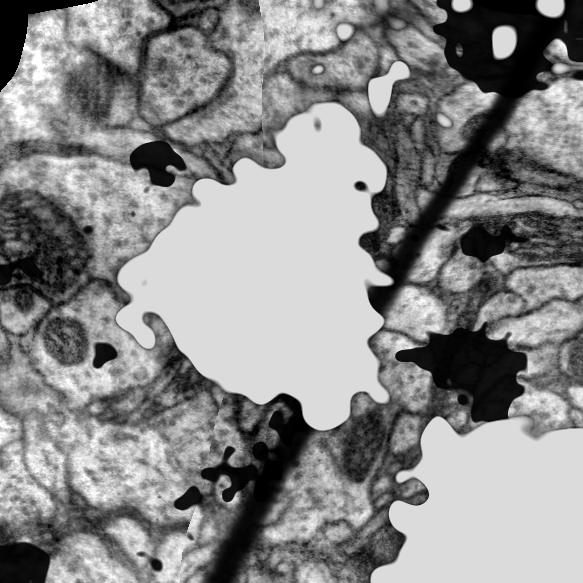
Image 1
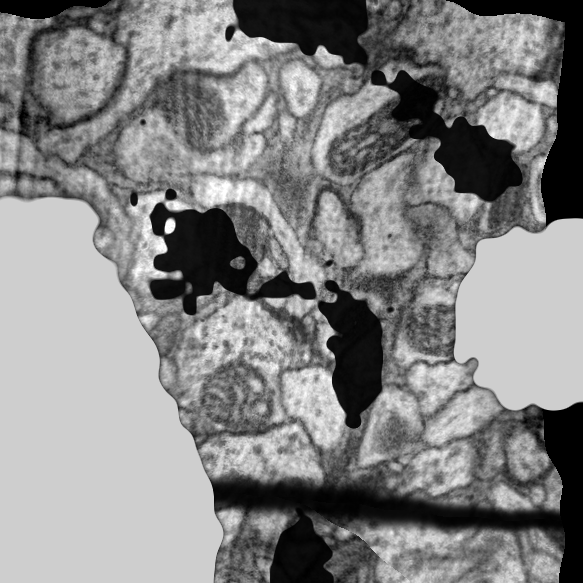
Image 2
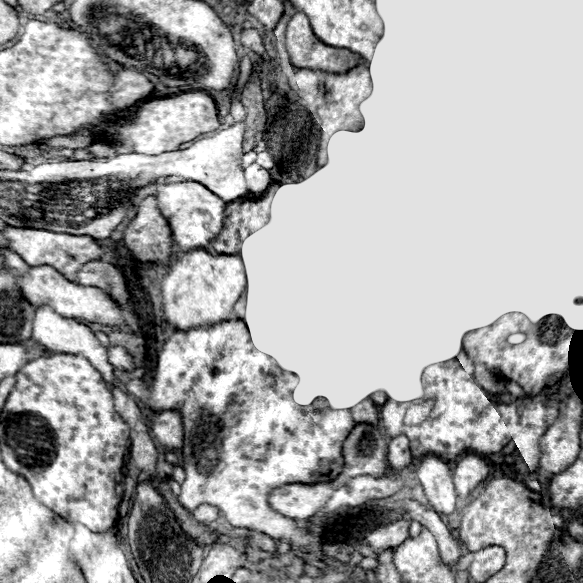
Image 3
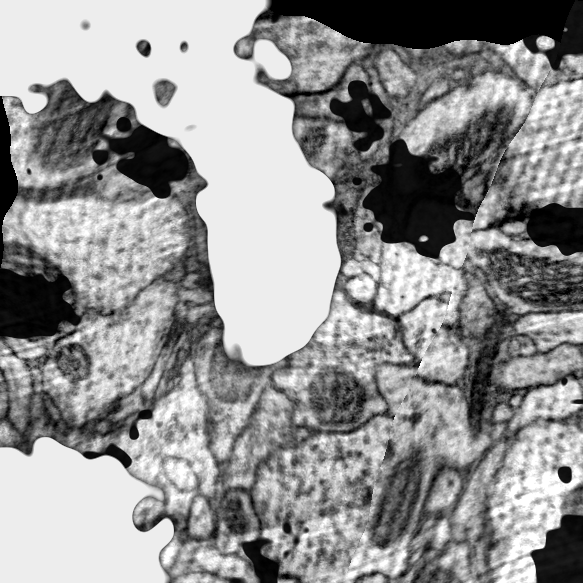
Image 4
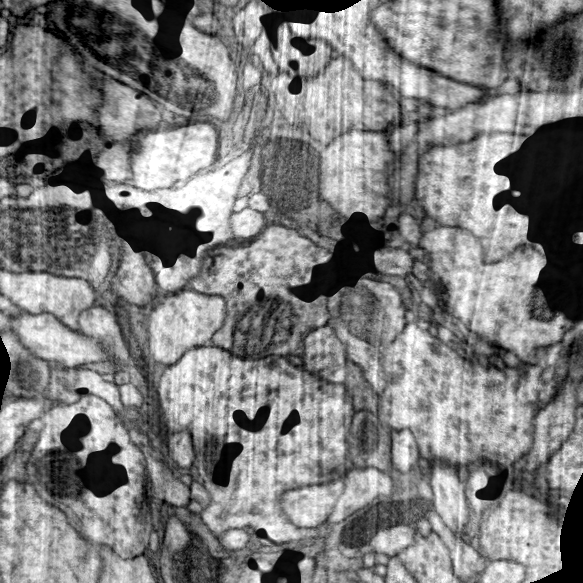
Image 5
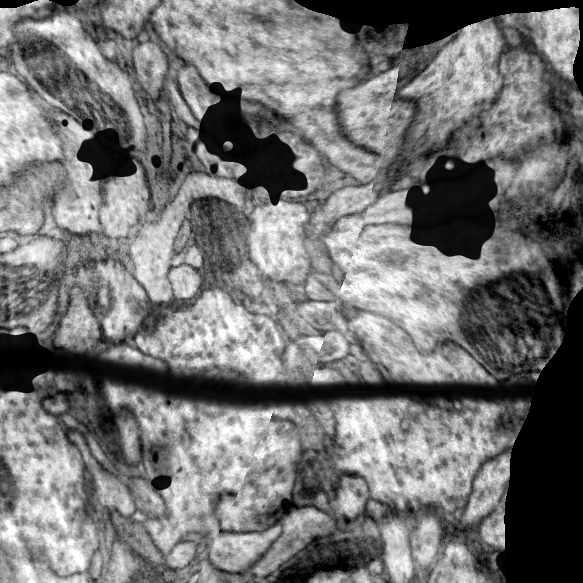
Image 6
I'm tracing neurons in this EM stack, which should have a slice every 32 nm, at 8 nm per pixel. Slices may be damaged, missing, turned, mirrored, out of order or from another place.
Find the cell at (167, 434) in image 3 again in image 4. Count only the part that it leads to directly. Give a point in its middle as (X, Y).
(445, 489)

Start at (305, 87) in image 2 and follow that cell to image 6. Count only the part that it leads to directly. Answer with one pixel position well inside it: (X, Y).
(150, 64)

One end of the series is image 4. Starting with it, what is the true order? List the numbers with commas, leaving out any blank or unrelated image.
4, 3, 1, 5, 6, 2

